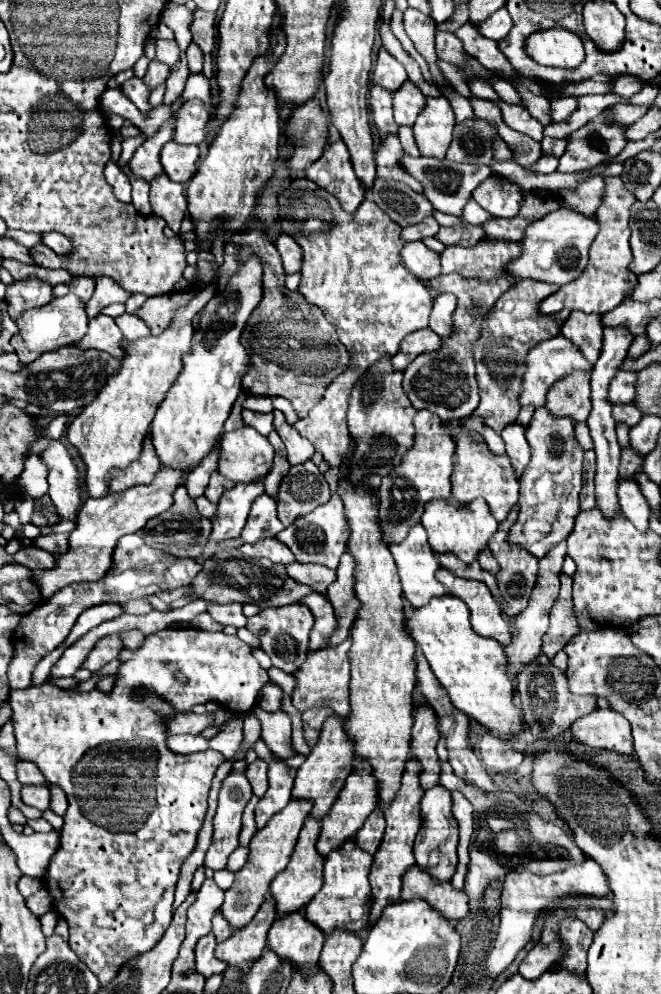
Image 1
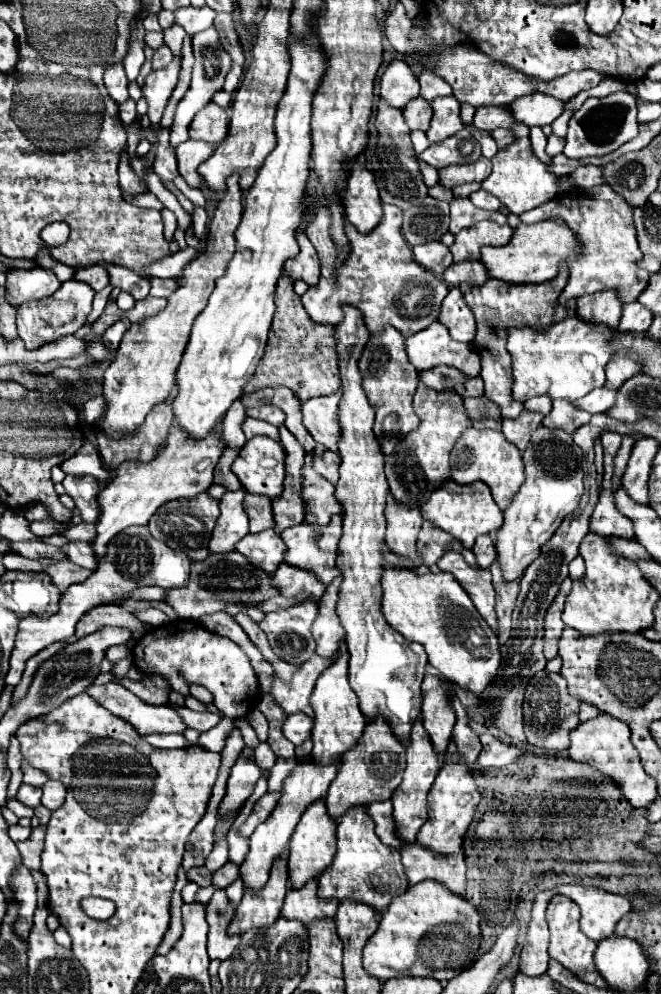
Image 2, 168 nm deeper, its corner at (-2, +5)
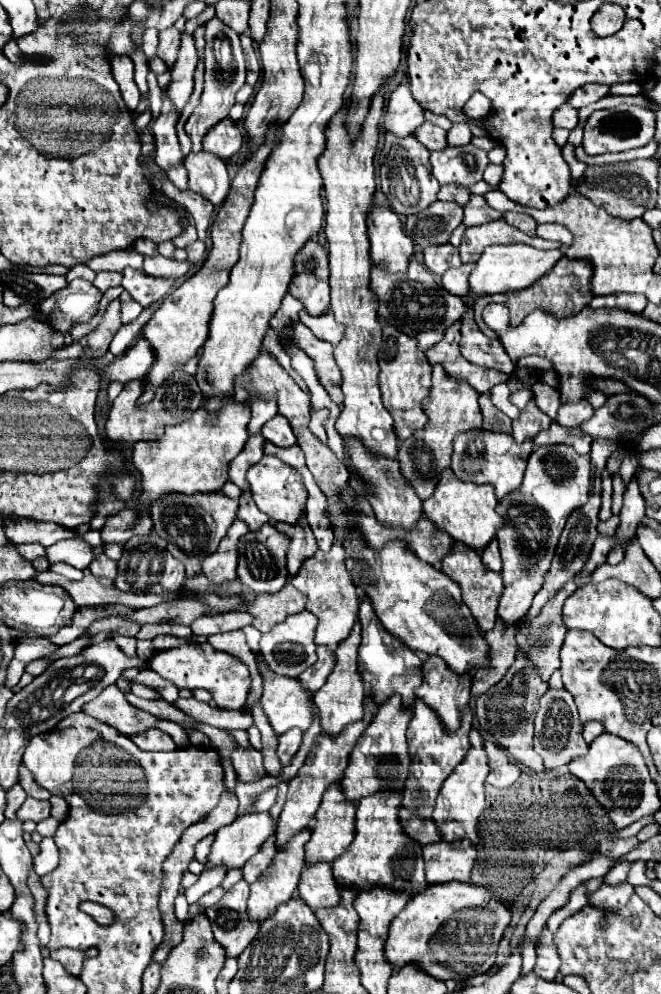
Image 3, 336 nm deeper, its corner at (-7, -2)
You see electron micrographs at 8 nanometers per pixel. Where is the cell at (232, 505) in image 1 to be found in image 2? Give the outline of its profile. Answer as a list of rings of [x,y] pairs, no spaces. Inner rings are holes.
[[[246,489],[226,491],[224,497],[220,499],[220,517],[208,543],[212,553],[224,553],[234,549],[234,545],[248,533],[248,519],[242,507],[244,497]]]

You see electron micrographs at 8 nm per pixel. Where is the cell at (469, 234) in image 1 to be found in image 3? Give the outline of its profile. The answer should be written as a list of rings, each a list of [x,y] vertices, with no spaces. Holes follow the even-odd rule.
[[[471,196],[471,200],[463,206],[463,210],[465,210],[465,218],[463,218],[465,226],[479,226],[503,218],[503,212],[491,208],[483,196]]]

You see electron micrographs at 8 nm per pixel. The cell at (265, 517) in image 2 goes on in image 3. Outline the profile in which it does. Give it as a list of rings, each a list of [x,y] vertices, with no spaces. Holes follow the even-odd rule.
[[[241,494],[241,496],[239,496],[237,518],[243,520],[243,522],[249,526],[249,530],[259,530],[263,524],[269,522],[267,514],[263,514],[263,512],[255,506],[251,494]]]

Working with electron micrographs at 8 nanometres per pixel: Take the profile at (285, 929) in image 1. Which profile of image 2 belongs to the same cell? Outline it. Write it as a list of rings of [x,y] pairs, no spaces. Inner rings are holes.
[[[308,881],[300,891],[288,891],[282,917],[298,919],[300,923],[312,923],[316,919],[334,919],[338,901],[336,899],[318,899],[316,881]]]

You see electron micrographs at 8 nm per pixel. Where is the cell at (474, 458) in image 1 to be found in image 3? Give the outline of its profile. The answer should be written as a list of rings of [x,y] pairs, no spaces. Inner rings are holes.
[[[471,430],[467,434],[459,434],[453,442],[453,458],[451,468],[457,474],[457,478],[475,482],[475,484],[493,484],[497,498],[505,498],[513,490],[519,488],[519,482],[523,480],[523,472],[527,466],[527,458],[533,450],[533,442],[517,444],[509,434],[489,432],[489,430]]]

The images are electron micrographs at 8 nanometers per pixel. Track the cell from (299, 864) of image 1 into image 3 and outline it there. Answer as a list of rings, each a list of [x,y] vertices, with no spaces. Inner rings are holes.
[[[339,782],[331,784],[325,794],[323,794],[323,802],[315,814],[315,822],[313,822],[313,832],[311,832],[311,840],[305,846],[305,860],[307,862],[333,862],[335,858],[339,858],[347,846],[351,844],[351,838],[355,836],[355,802],[345,802],[343,800],[343,792],[339,790]]]

